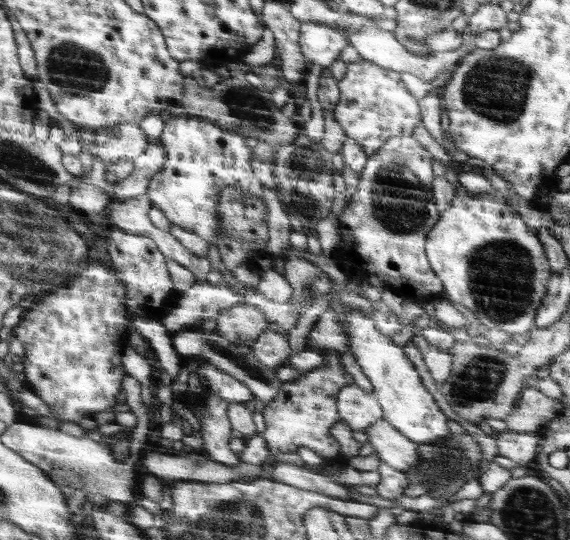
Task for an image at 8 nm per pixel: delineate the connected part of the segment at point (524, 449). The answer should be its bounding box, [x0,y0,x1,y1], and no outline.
[496,431,541,466]

